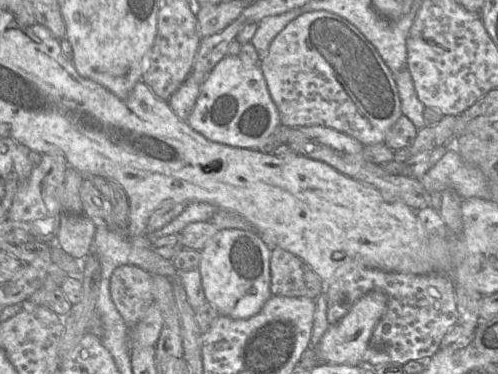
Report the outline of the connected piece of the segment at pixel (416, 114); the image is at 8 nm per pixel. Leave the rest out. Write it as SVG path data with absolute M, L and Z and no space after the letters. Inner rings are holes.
M407 66L395 75L395 82L401 101L402 115L409 118L417 129L424 127L426 125L423 116L425 105L417 97Z

